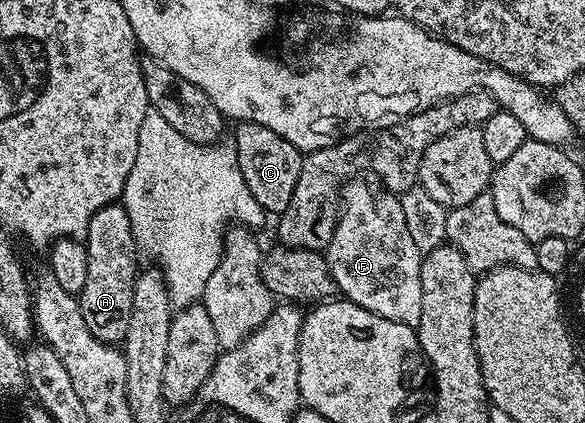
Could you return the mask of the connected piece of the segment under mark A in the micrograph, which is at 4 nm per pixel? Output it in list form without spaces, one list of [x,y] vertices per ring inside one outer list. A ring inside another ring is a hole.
[[[114,202],[99,209],[91,218],[83,243],[87,250],[87,283],[79,297],[83,322],[87,322],[87,330],[91,330],[99,342],[120,345],[131,322],[131,298],[135,298],[139,271],[139,249],[124,204]]]

